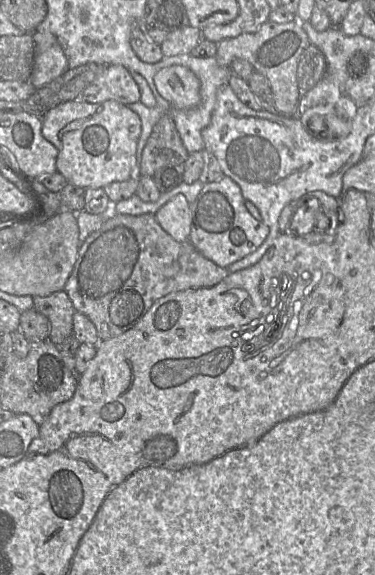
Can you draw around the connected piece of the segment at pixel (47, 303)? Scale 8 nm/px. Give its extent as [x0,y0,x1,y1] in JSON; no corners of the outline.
[32,290,75,345]

